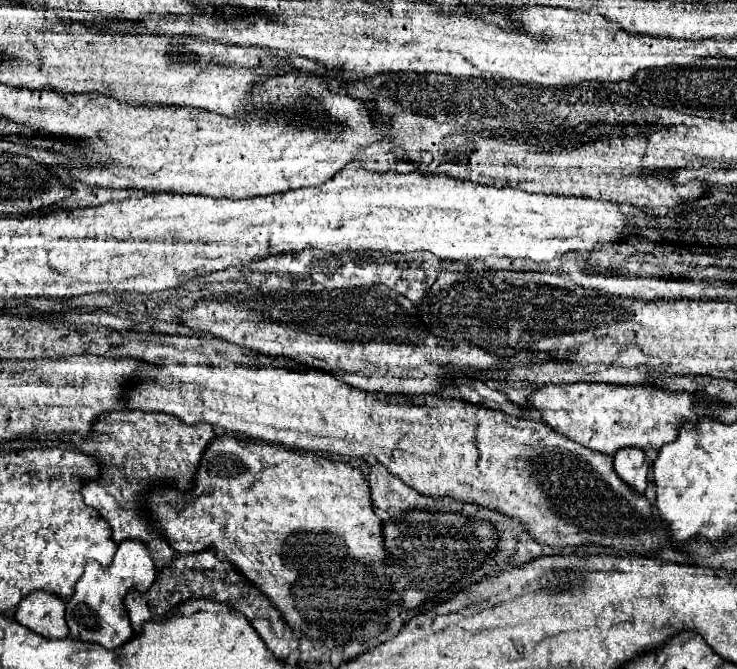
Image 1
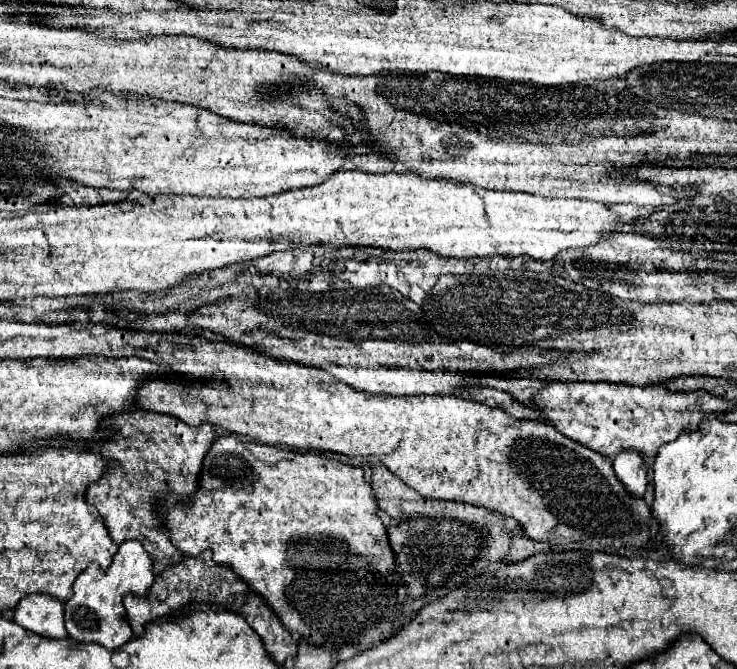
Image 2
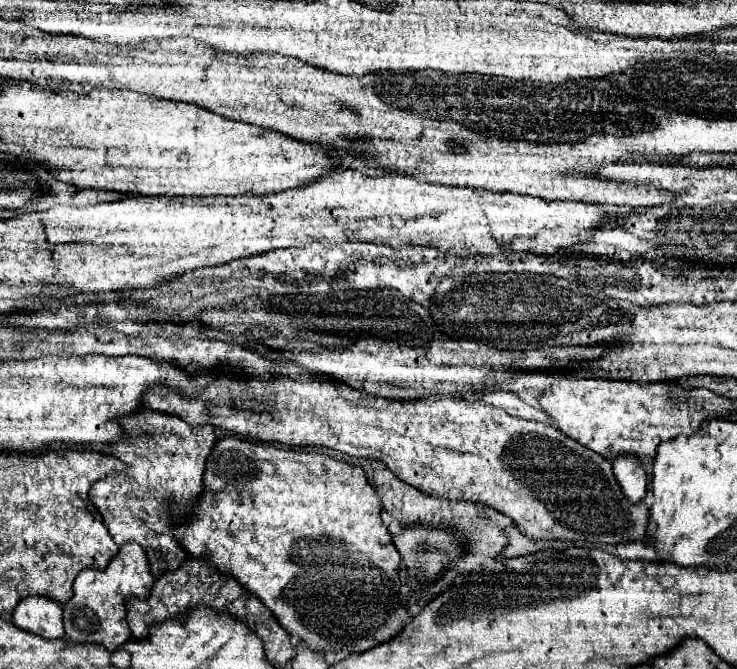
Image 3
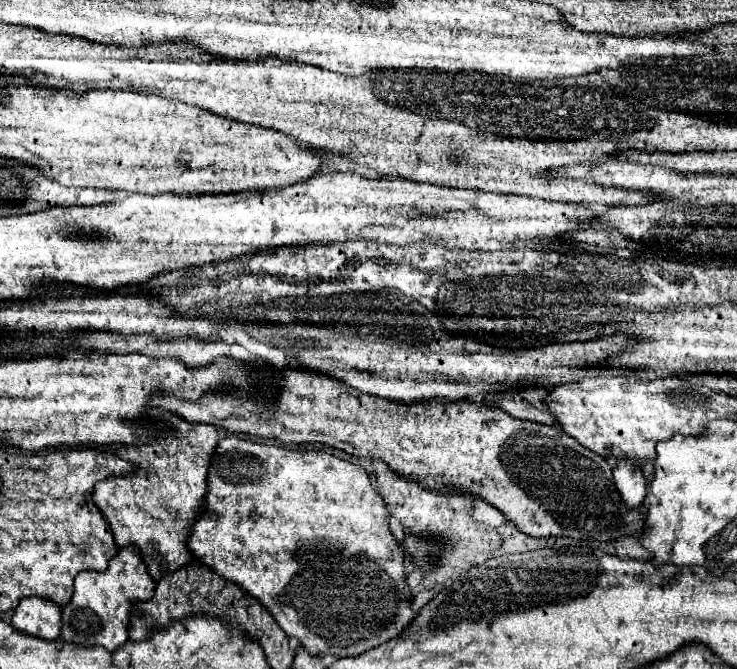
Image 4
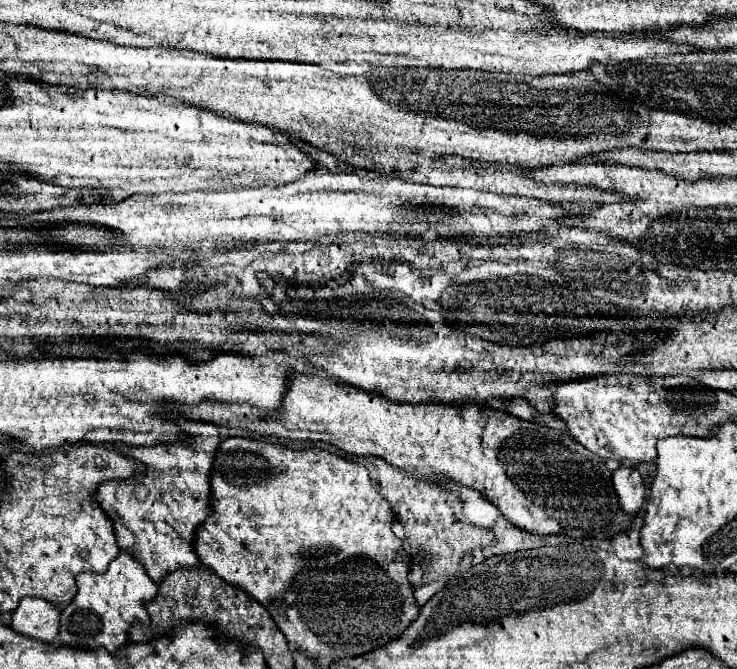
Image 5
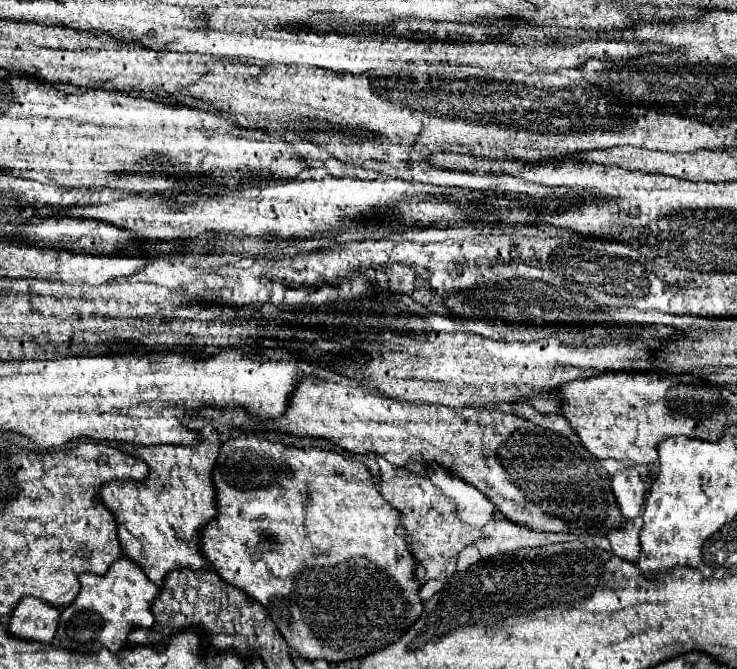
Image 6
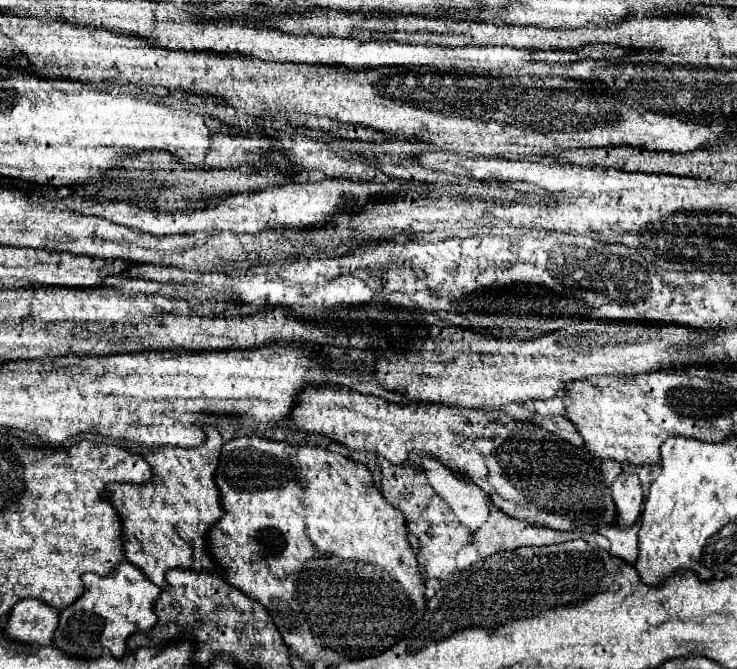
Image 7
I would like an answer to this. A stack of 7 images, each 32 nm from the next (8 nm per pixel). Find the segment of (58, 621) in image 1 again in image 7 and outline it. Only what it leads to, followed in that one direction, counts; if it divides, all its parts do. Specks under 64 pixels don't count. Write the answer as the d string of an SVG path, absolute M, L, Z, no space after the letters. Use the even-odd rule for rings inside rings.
M36 598L20 600L4 626L4 636L18 644L48 646L52 642L52 632L58 626L58 612Z

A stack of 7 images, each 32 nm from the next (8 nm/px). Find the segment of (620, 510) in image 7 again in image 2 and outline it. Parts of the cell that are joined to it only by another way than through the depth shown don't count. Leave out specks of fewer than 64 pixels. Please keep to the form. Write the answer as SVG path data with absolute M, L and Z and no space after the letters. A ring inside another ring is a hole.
M620 452L614 458L614 472L632 498L644 496L648 478L646 478L646 464L642 456L636 456L636 452Z

